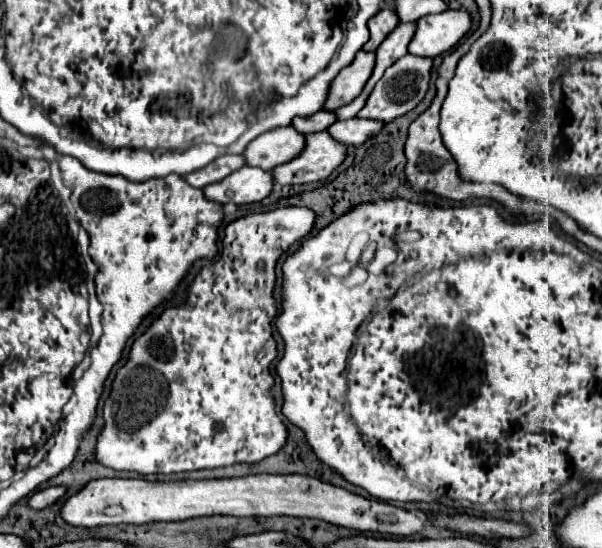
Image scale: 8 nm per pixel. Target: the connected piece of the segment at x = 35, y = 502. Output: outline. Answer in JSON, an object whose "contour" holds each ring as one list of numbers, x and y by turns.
{"contour":[[48,487,48,489,42,489,42,491,38,491,38,493,34,493,30,499,28,499,28,503,30,503,30,507,34,507,34,509,44,509,44,507,48,507,48,505,54,505,60,497,64,497,66,495,66,487]]}

